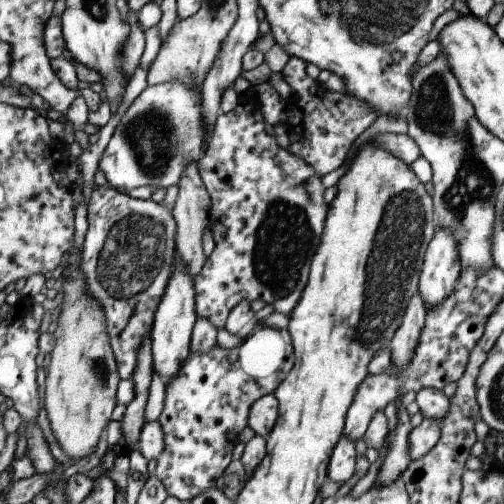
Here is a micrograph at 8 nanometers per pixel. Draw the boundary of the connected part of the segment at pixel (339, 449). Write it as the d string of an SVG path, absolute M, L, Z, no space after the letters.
M341 436L333 447L326 470L326 480L335 482L339 487L345 484L354 475L355 461L354 444Z

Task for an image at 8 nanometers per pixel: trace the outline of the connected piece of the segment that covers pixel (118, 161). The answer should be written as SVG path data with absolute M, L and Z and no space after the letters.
M179 81L158 85L147 85L125 109L119 123L101 153L98 169L106 178L106 186L117 190L131 190L138 186L158 186L167 188L177 184L187 163L195 163L205 150L204 128L200 111L201 85L188 81L185 85Z

